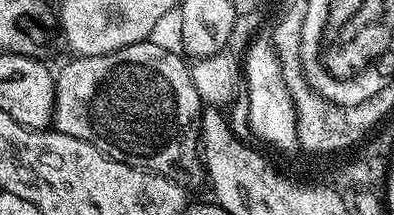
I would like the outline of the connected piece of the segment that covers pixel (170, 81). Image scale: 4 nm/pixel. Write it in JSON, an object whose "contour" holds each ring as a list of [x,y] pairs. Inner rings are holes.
{"contour":[[[155,41],[128,45],[119,51],[113,51],[107,55],[85,55],[83,57],[71,58],[71,63],[63,65],[56,71],[54,81],[54,117],[53,126],[57,130],[64,132],[65,135],[76,137],[80,141],[88,141],[96,149],[100,149],[108,157],[112,157],[121,163],[127,163],[133,167],[139,167],[141,171],[155,171],[157,175],[168,175],[171,177],[183,177],[187,175],[190,179],[202,179],[203,168],[200,166],[200,116],[204,110],[202,98],[196,93],[196,85],[192,85],[190,68],[187,60],[183,58],[177,50],[169,51],[166,47],[160,47]]]}

